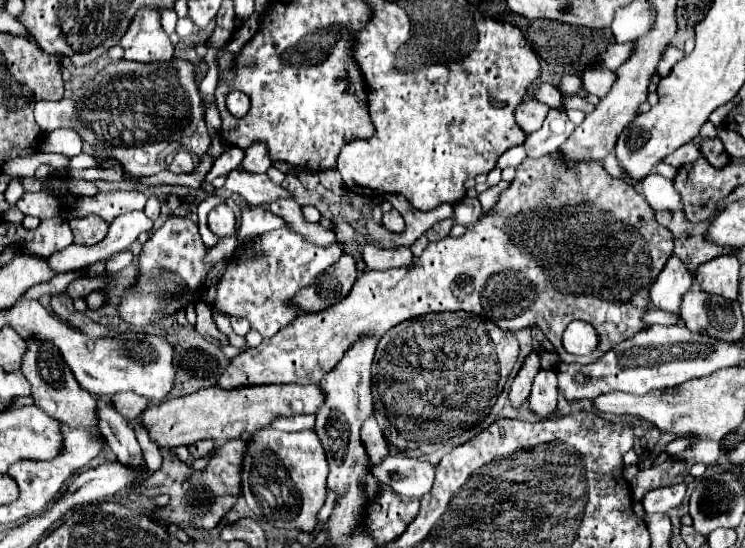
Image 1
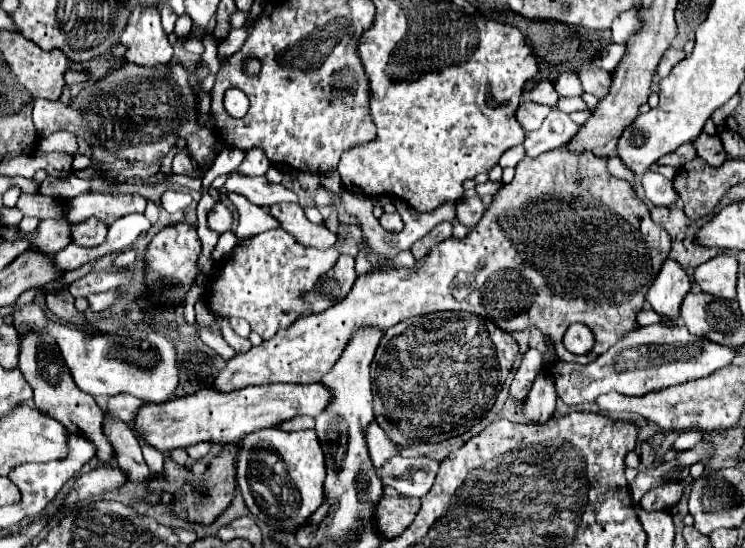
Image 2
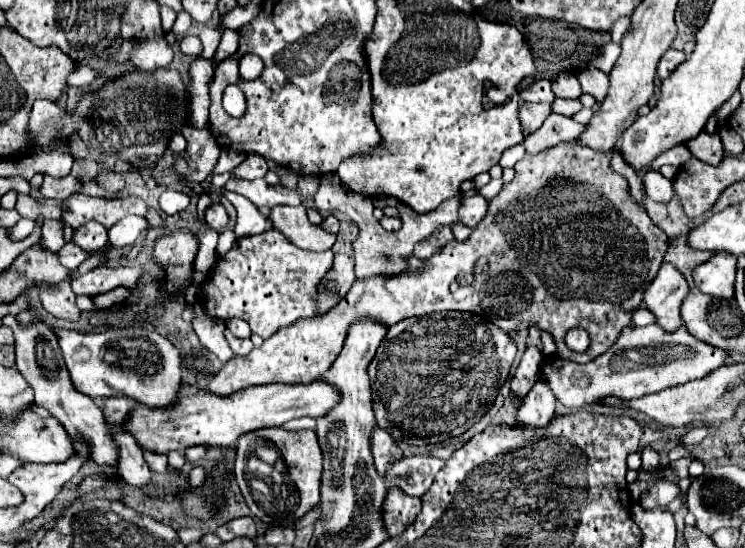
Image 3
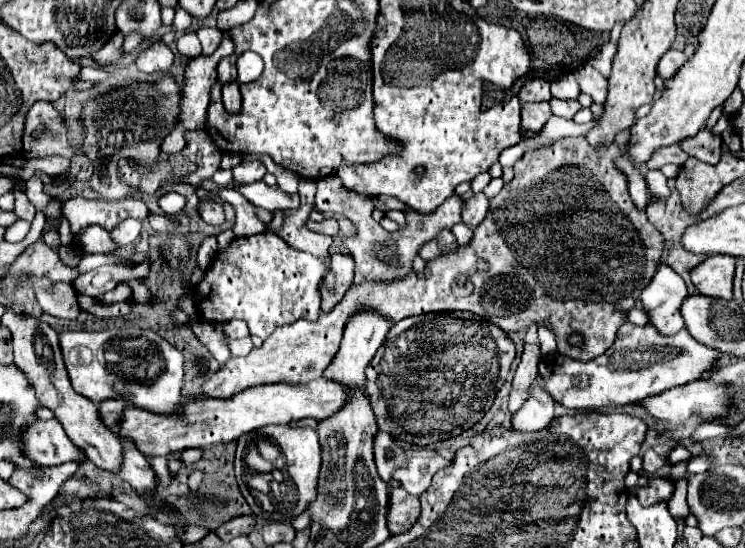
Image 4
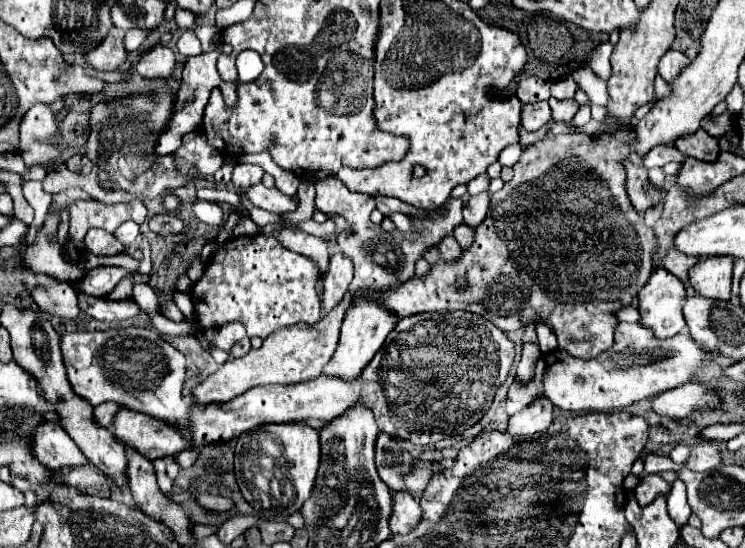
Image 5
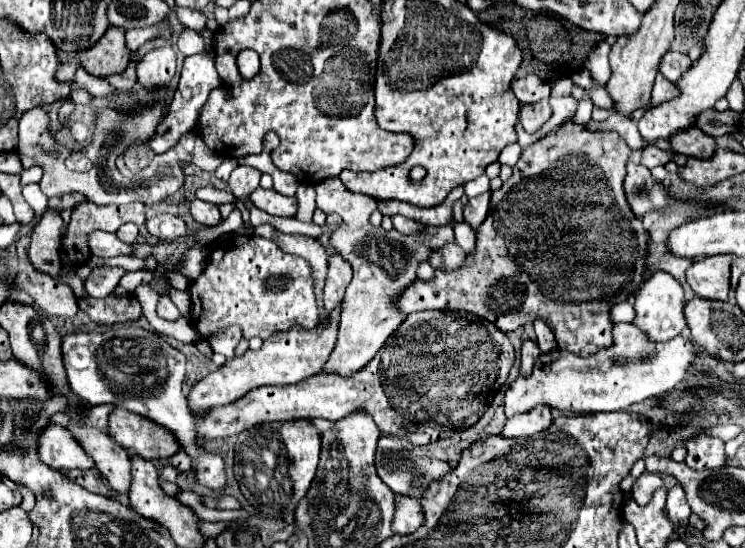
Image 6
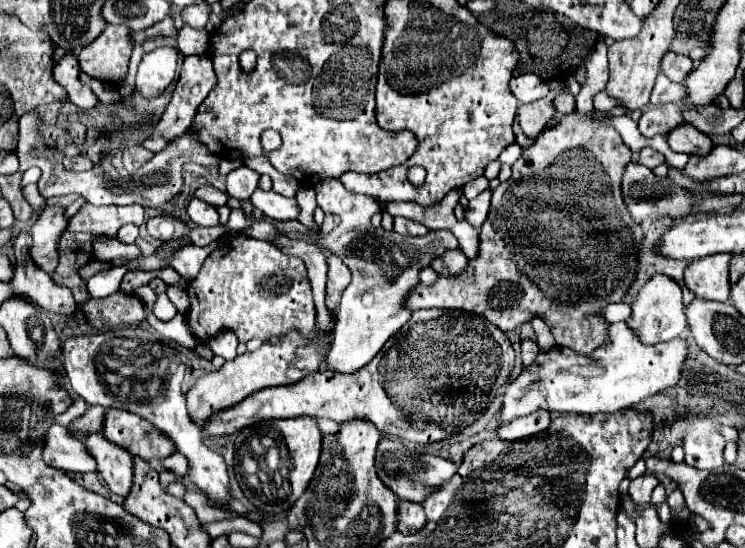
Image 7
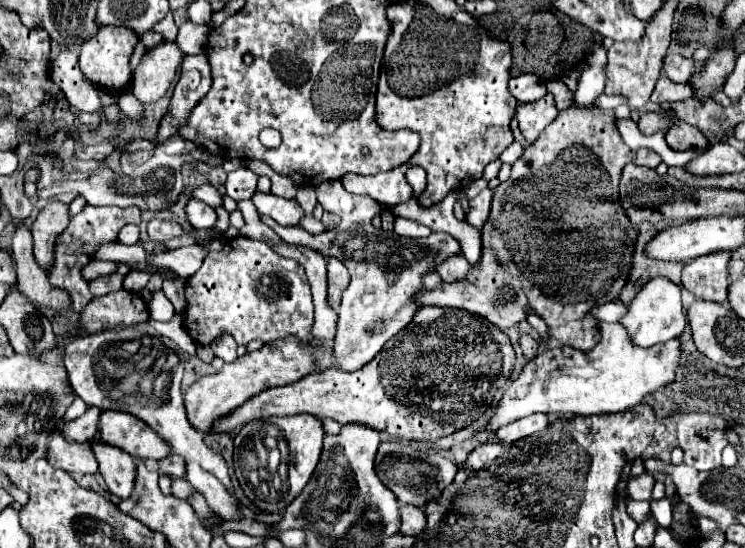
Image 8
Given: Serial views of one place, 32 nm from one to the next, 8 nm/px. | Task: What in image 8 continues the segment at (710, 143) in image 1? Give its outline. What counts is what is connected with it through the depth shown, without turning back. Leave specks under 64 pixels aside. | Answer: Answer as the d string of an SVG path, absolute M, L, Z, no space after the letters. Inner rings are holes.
M680 122L680 124L674 124L672 128L668 128L666 142L672 150L692 150L692 148L706 150L708 148L706 136L698 128L690 126L686 122Z

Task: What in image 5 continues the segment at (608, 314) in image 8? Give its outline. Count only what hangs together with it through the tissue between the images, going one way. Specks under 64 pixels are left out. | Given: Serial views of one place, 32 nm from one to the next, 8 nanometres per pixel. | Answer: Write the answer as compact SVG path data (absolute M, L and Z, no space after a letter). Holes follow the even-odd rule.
M628 306L628 308L622 308L616 312L618 314L618 320L620 322L640 322L640 314L638 314L638 308L636 306Z

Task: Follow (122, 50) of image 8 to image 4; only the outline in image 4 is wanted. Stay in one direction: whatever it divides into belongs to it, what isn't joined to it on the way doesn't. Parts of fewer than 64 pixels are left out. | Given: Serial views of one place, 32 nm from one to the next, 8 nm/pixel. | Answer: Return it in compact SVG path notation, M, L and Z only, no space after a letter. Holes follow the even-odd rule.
M116 32L116 36L112 36L112 40L108 40L108 44L100 52L96 52L96 56L92 56L92 58L102 66L116 64L118 58L122 56L122 42L124 42L124 36L120 32Z

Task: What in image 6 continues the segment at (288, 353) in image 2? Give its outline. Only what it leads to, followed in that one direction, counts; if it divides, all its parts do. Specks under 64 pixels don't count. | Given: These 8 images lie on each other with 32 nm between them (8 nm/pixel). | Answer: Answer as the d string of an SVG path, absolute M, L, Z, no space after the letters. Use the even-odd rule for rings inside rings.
M574 122L562 124L562 130L550 132L546 138L542 138L542 140L534 142L532 146L528 146L522 152L520 160L514 164L512 178L508 182L504 182L498 192L492 192L490 214L486 216L486 220L476 230L476 246L470 254L466 254L464 264L460 268L456 268L454 272L446 270L446 268L436 268L432 280L414 280L410 286L406 286L392 300L392 304L404 314L412 314L412 312L420 312L420 310L466 310L466 312L474 312L474 314L490 320L492 324L496 324L502 332L510 332L510 316L512 316L512 322L518 324L520 314L538 312L538 316L544 318L544 322L554 332L558 348L564 348L564 350L568 350L576 356L590 356L590 348L608 348L612 344L612 326L614 326L614 322L610 320L612 298L620 296L622 300L626 300L630 294L634 294L640 288L640 284L644 282L644 276L648 272L646 258L648 258L650 234L644 230L642 220L636 218L634 212L630 210L630 206L626 202L624 188L622 188L624 186L624 176L626 176L626 162L628 162L630 154L632 154L630 146L612 130L588 132L588 130L584 130L584 126L574 124ZM560 196L580 196L580 204L576 204L576 200L560 200ZM340 306L334 308L328 314L328 318L324 322L316 324L316 328L312 328L312 330L294 326L290 330L276 332L274 336L264 340L260 350L248 350L244 356L228 360L224 366L220 366L220 370L208 374L192 388L192 392L188 396L190 410L194 414L198 414L198 412L204 412L214 406L230 404L232 400L238 400L240 396L244 396L250 390L264 386L264 384L296 384L296 382L306 380L308 376L320 374L336 344L340 312L342 312Z

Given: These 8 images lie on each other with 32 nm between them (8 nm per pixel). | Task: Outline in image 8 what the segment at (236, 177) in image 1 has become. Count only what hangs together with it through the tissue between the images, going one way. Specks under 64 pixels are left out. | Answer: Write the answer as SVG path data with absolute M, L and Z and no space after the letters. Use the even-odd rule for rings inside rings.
M254 192L252 202L260 214L270 216L272 220L276 220L282 226L296 226L296 224L300 224L300 218L304 216L302 208L298 206L298 202L294 198L292 200L280 198L272 192L268 192L268 194Z

